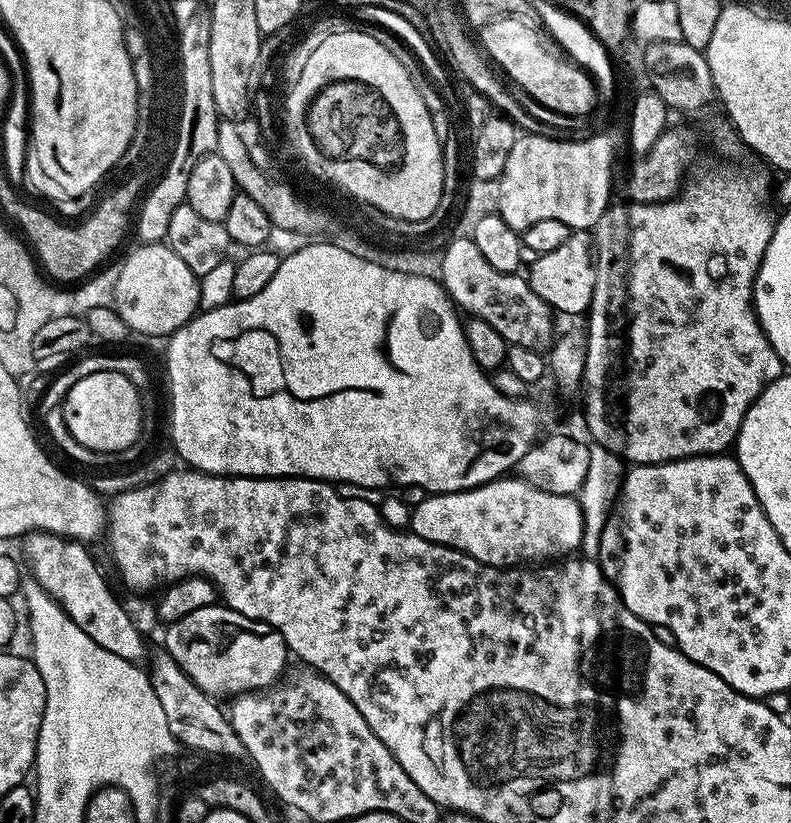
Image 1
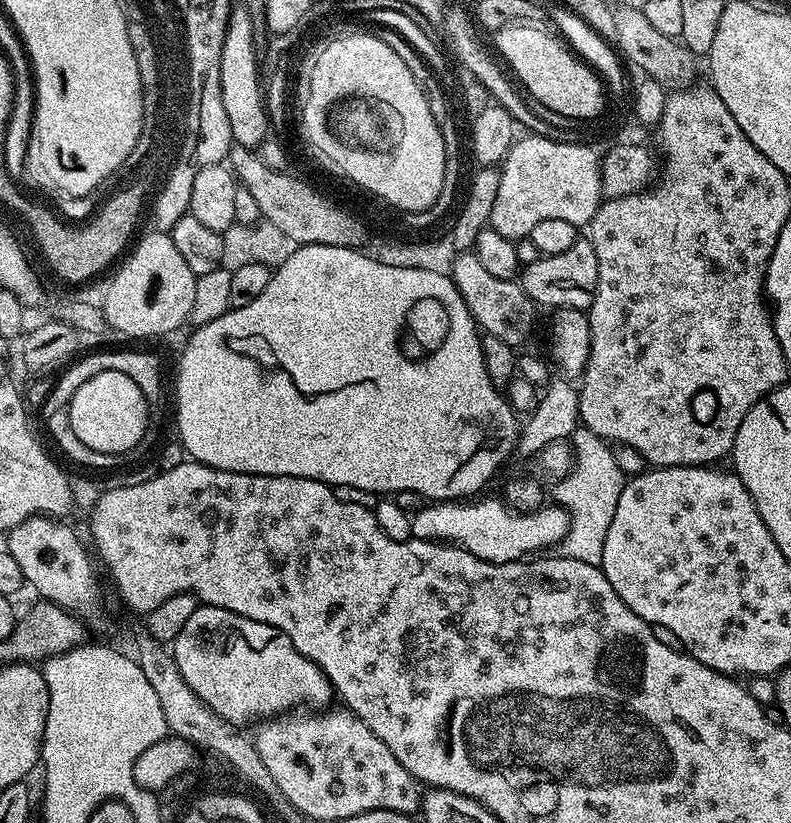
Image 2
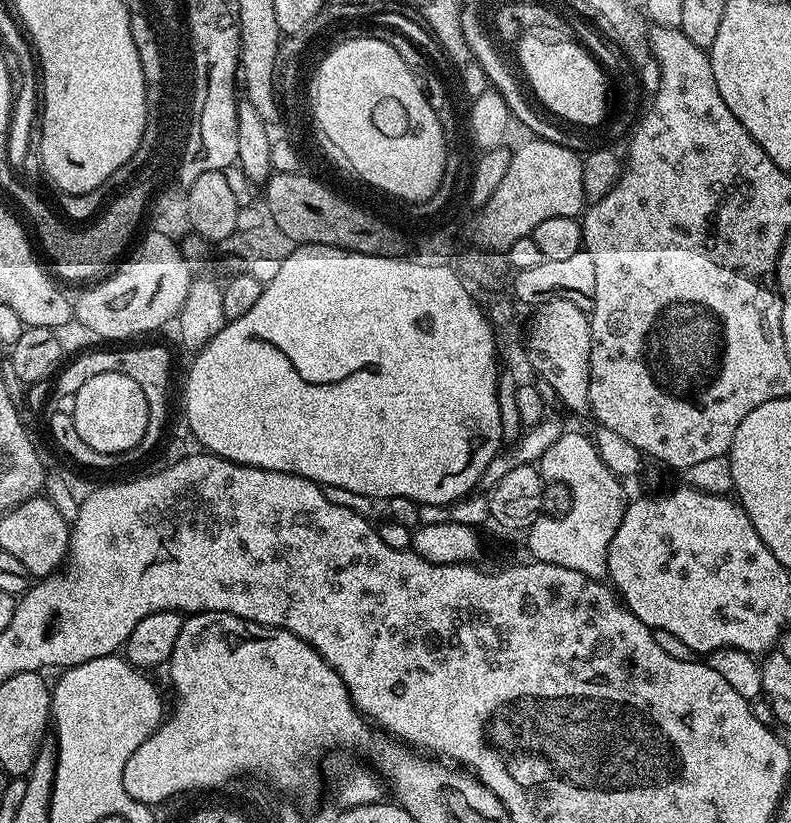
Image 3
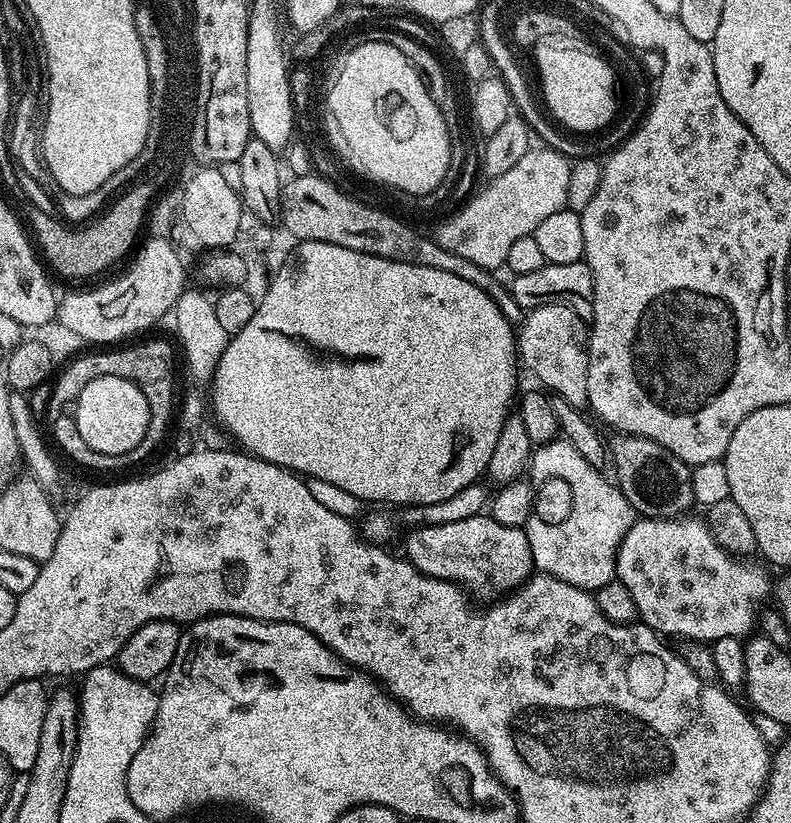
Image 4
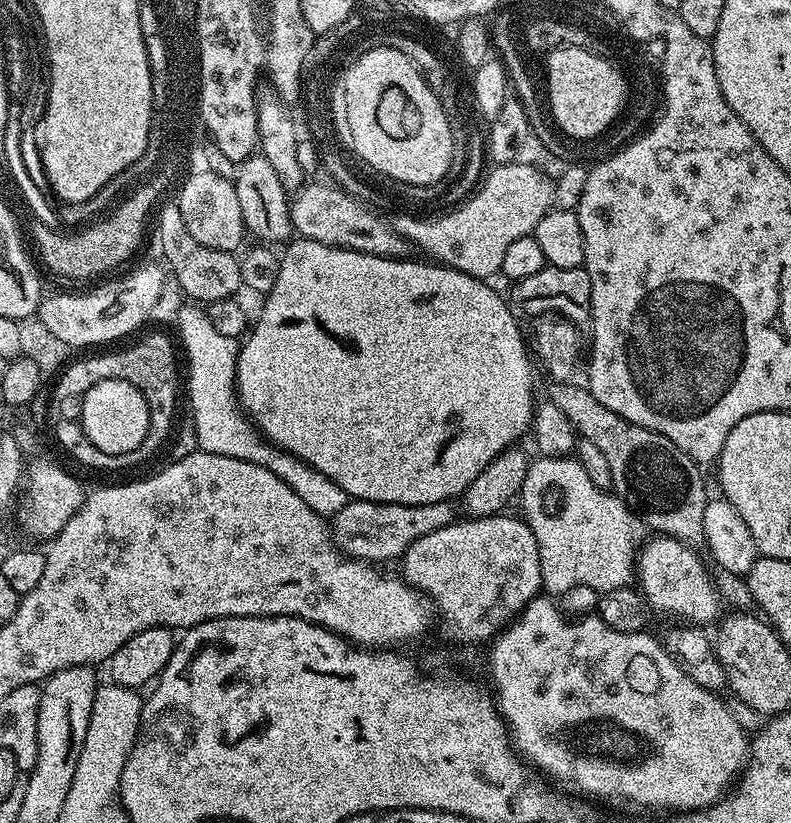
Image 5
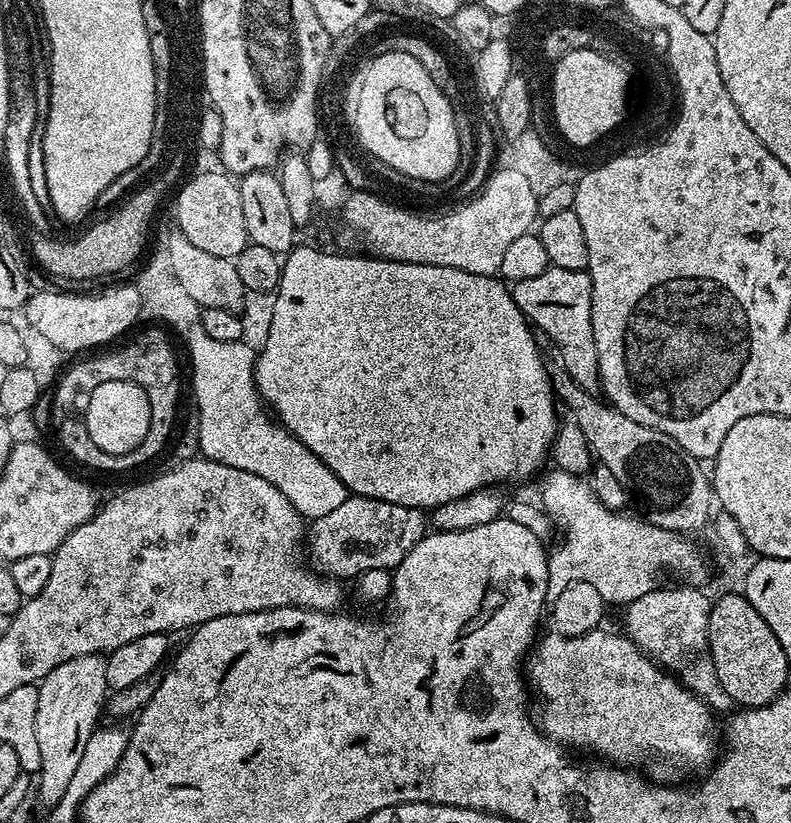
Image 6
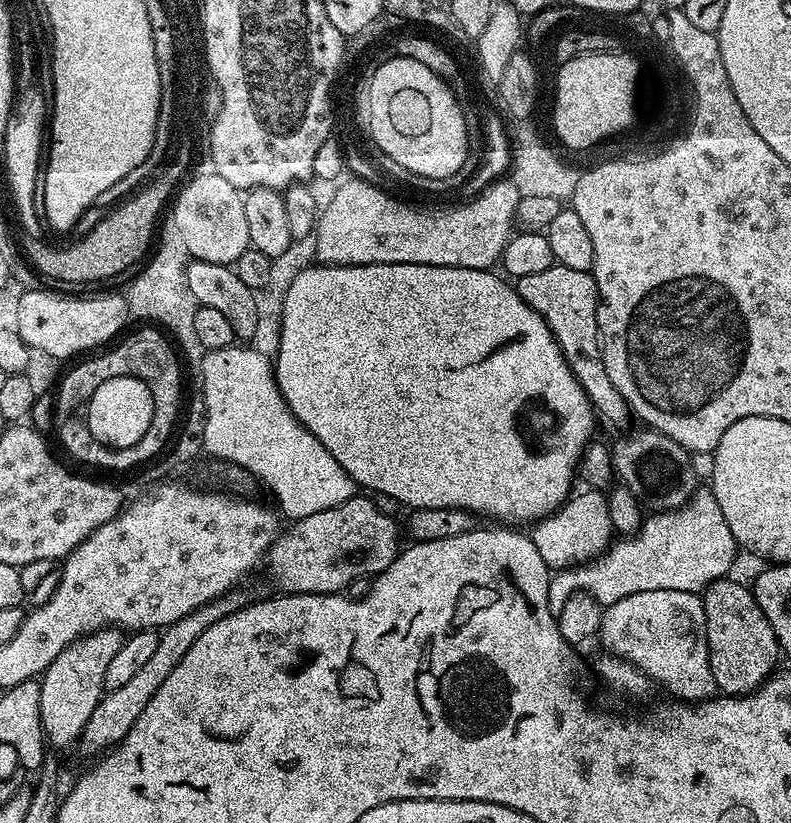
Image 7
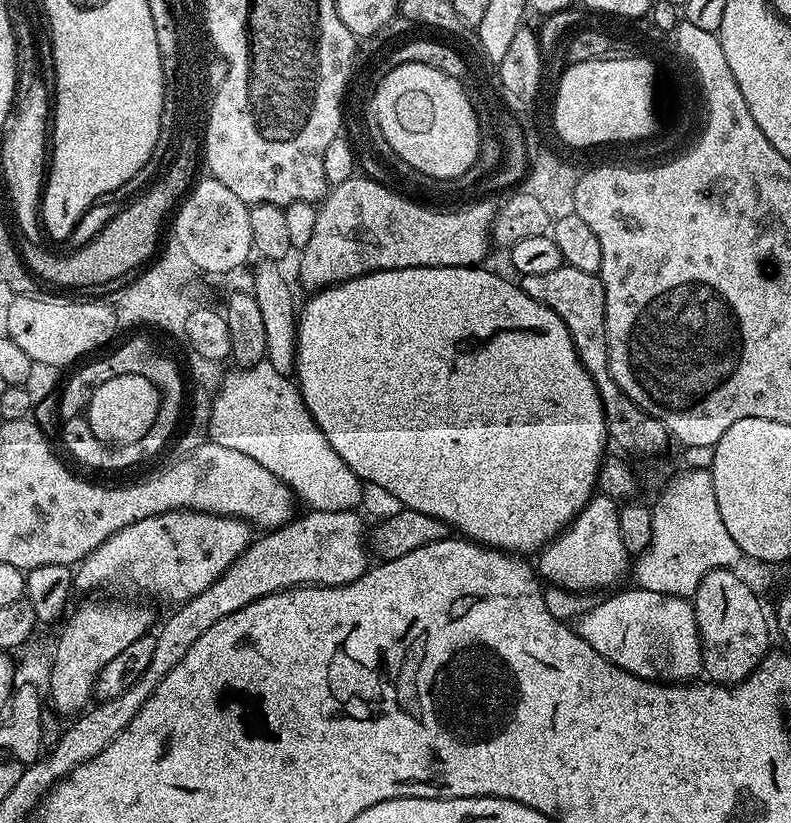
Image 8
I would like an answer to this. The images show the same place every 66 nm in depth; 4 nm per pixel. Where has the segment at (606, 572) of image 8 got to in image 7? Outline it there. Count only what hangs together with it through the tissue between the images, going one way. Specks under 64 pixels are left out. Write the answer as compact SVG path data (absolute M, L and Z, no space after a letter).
M588 488L575 496L569 497L558 511L535 521L531 527L532 541L550 570L567 570L587 563L603 555L611 545L614 529L610 522L607 495L599 489Z

